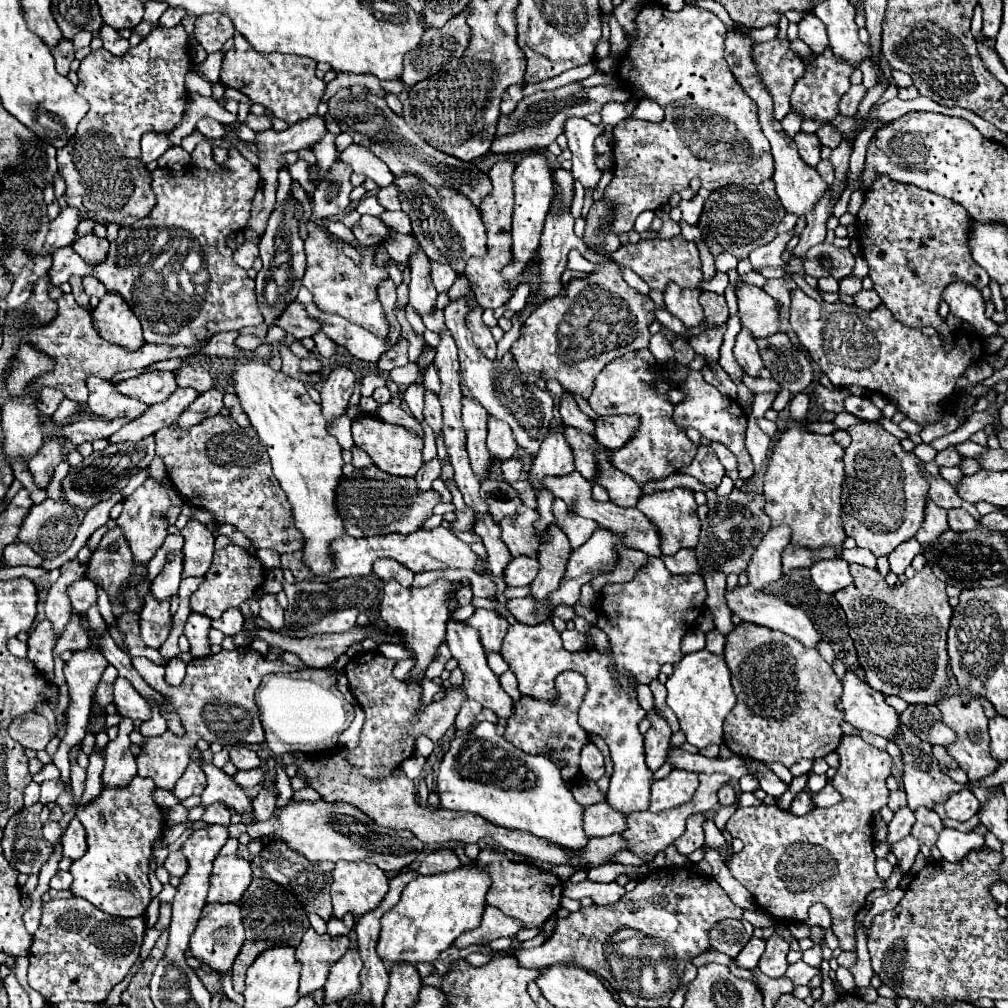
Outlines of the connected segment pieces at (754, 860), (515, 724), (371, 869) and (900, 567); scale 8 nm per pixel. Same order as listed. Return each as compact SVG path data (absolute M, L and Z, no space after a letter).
M843 735L837 747L839 753L839 769L833 777L833 787L841 793L843 801L833 807L815 807L807 815L797 817L789 811L779 809L777 805L757 805L757 807L739 807L735 815L727 821L727 829L731 837L739 837L745 847L741 853L735 853L727 863L731 875L755 897L757 905L765 909L777 921L805 921L807 911L813 903L823 903L831 909L832 930L839 939L839 947L843 951L856 949L855 913L865 907L865 897L869 891L883 887L885 883L877 879L875 873L875 853L873 853L873 835L871 835L871 817L883 805L887 805L889 789L887 777L891 775L893 761L887 751L881 751L861 737Z
M563 671L555 679L555 691L557 699L553 703L539 701L535 697L523 695L519 701L513 703L513 713L507 717L505 727L505 739L513 743L517 749L529 753L529 755L541 755L553 761L561 769L561 777L567 787L573 787L573 781L579 779L579 753L585 743L589 743L587 731L579 725L579 707L583 703L583 697L587 693L587 681L577 671Z
M339 861L333 871L333 883L331 883L331 897L333 897L333 915L343 917L345 913L353 913L355 917L361 917L375 909L381 899L389 891L389 881L385 871L379 871L373 863L345 863Z
M915 537L907 539L905 543L897 545L891 553L889 553L889 563L891 563L891 571L897 575L903 575L905 567L913 561L913 557L921 551L921 545Z

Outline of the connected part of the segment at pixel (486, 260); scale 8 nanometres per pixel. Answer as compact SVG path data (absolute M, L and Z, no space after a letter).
M499 161L489 171L489 177L493 181L493 191L491 191L491 197L483 201L483 209L481 209L481 219L487 227L487 249L489 251L483 259L471 259L471 263L467 263L467 269L465 269L465 275L471 281L475 299L483 309L497 309L511 299L511 295L507 295L507 285L503 283L501 269L511 261L511 213L513 213L511 175L513 171L515 171L515 165L509 161Z

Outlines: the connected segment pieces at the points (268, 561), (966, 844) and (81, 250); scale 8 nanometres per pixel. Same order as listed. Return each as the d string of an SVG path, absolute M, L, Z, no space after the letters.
M259 549L259 551L257 551L257 557L259 557L259 561L261 561L267 569L279 567L279 553L277 553L277 551L271 551L271 549Z
M945 827L941 833L939 833L939 839L937 839L937 849L941 851L941 857L949 863L959 863L963 861L971 851L981 851L985 847L985 837L975 833L975 831L969 831L969 833L963 833L963 831L957 831L957 829L949 829Z
M93 231L75 239L75 243L73 243L73 249L79 255L83 255L83 259L87 259L87 263L103 261L103 255L107 255L107 247L109 247L109 241L97 237Z

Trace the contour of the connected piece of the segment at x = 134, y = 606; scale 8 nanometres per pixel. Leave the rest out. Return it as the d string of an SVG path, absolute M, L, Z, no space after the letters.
M149 477L137 491L133 491L123 501L123 511L117 517L117 525L123 527L127 541L131 543L135 561L139 563L139 571L135 571L135 579L131 579L131 587L127 589L127 595L125 595L125 611L141 611L141 607L143 607L143 603L135 595L135 585L147 575L149 559L155 555L155 551L163 545L163 541L167 537L167 527L169 527L167 509L173 505L185 505L185 501L181 499L181 495L177 493L177 489L173 487L173 483L167 477L163 477L161 481L155 481Z

